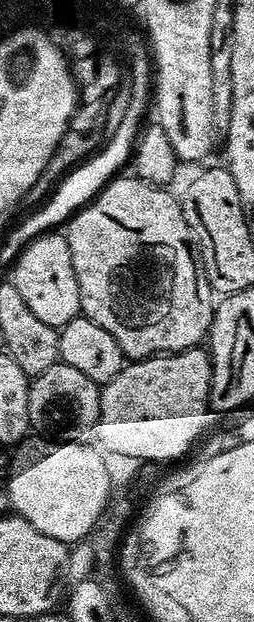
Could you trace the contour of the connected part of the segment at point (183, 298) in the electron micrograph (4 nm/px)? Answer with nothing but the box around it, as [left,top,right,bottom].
[65,174,217,362]

